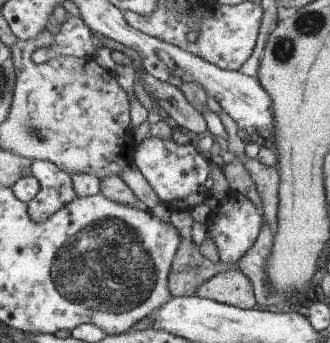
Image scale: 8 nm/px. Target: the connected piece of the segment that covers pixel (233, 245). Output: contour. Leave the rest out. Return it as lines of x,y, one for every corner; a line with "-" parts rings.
230,192
228,202
219,206
207,222
220,262
236,264
256,240
263,220
260,210
249,199

